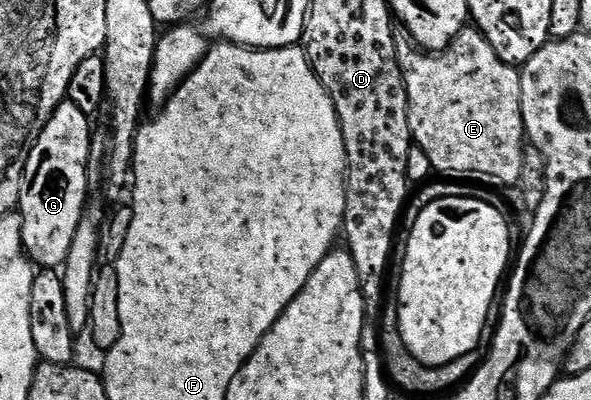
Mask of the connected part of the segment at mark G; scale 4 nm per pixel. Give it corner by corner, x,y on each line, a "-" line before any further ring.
64,101
54,116
50,116
46,128
42,128
42,136
38,136
28,157
29,163
40,162
40,167
24,187
18,213
22,220
24,249
40,268
63,267
70,244
74,244
74,232
78,232
78,224
90,202
88,162
92,158
94,127
88,123
88,118
79,101

